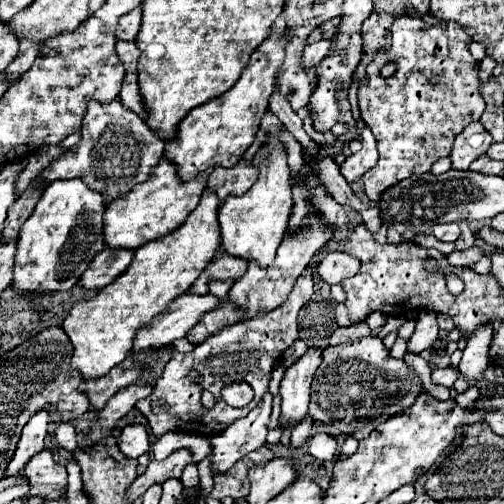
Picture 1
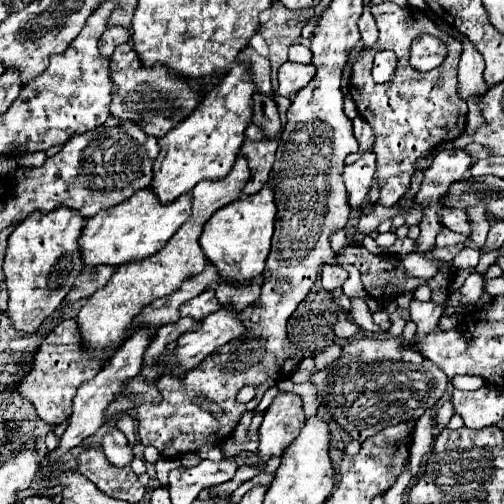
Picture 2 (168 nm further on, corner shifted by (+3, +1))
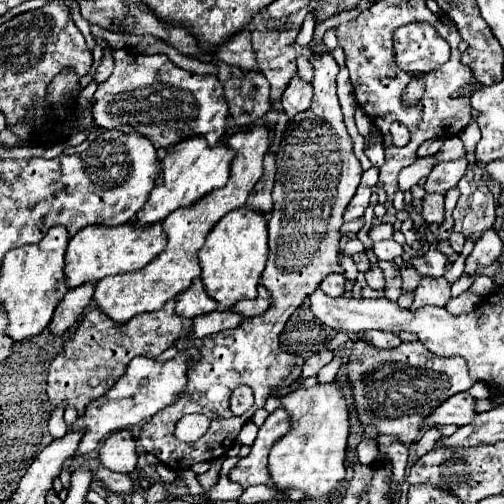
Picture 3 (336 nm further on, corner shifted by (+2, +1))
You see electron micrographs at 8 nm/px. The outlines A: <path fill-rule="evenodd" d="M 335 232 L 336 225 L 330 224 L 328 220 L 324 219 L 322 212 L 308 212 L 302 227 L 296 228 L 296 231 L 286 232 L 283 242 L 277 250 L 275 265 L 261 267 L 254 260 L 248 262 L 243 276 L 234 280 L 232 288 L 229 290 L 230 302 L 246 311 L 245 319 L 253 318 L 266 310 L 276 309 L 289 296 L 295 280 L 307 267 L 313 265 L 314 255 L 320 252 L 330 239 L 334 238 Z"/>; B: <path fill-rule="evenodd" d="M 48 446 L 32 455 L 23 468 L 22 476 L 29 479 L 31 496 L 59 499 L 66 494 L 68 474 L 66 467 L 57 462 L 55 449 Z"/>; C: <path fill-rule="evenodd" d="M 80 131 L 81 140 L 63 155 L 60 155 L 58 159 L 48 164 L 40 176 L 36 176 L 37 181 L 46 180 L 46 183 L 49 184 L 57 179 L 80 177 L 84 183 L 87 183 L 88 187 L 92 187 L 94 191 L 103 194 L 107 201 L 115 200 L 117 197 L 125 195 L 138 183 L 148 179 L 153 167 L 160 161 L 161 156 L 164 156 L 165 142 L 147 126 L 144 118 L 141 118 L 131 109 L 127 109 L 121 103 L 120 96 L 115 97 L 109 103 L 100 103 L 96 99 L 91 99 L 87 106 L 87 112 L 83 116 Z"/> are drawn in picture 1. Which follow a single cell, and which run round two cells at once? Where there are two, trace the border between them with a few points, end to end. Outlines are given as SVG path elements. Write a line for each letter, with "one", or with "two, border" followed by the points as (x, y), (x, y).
A: one
B: one
C: one

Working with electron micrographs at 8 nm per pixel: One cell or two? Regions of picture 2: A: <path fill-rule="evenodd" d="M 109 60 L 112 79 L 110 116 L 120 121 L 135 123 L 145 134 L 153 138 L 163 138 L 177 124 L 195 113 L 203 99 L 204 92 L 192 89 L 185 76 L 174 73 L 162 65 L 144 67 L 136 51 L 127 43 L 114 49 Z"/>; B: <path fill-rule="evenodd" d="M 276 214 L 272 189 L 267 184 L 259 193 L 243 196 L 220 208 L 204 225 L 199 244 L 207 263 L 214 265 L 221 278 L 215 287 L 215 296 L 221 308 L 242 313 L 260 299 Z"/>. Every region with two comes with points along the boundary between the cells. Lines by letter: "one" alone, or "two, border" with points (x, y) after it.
A: one
B: two, border (262, 275), (257, 275), (248, 285), (241, 287), (227, 284), (223, 280), (221, 281)

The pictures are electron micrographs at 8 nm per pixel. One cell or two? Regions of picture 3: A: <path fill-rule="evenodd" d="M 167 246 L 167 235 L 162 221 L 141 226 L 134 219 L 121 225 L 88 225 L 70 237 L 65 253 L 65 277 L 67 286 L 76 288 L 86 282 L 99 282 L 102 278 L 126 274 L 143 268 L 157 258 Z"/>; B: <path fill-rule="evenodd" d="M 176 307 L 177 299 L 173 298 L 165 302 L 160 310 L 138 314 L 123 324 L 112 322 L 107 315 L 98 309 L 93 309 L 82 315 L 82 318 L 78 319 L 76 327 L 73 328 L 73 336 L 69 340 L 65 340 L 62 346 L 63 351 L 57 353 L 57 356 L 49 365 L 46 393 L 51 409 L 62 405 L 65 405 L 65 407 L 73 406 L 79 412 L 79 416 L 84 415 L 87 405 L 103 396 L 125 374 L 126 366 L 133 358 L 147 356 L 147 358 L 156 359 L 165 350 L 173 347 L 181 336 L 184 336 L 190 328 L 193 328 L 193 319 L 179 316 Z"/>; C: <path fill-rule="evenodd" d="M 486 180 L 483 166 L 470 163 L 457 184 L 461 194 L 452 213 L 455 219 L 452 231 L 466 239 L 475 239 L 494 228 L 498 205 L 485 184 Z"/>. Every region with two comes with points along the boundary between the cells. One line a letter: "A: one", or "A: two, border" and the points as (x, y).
A: one
B: one
C: one

